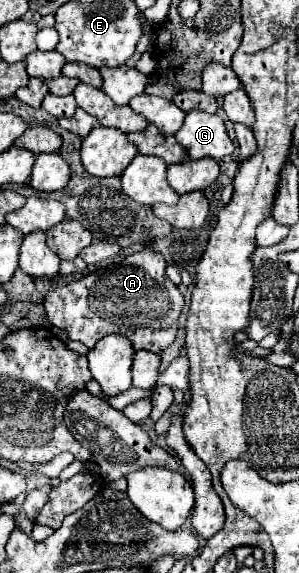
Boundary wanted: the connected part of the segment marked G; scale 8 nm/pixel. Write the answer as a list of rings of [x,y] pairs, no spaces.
[[[191,110],[185,116],[185,124],[175,134],[177,142],[185,146],[191,160],[213,156],[221,160],[235,152],[235,144],[225,132],[225,124],[217,114]]]

